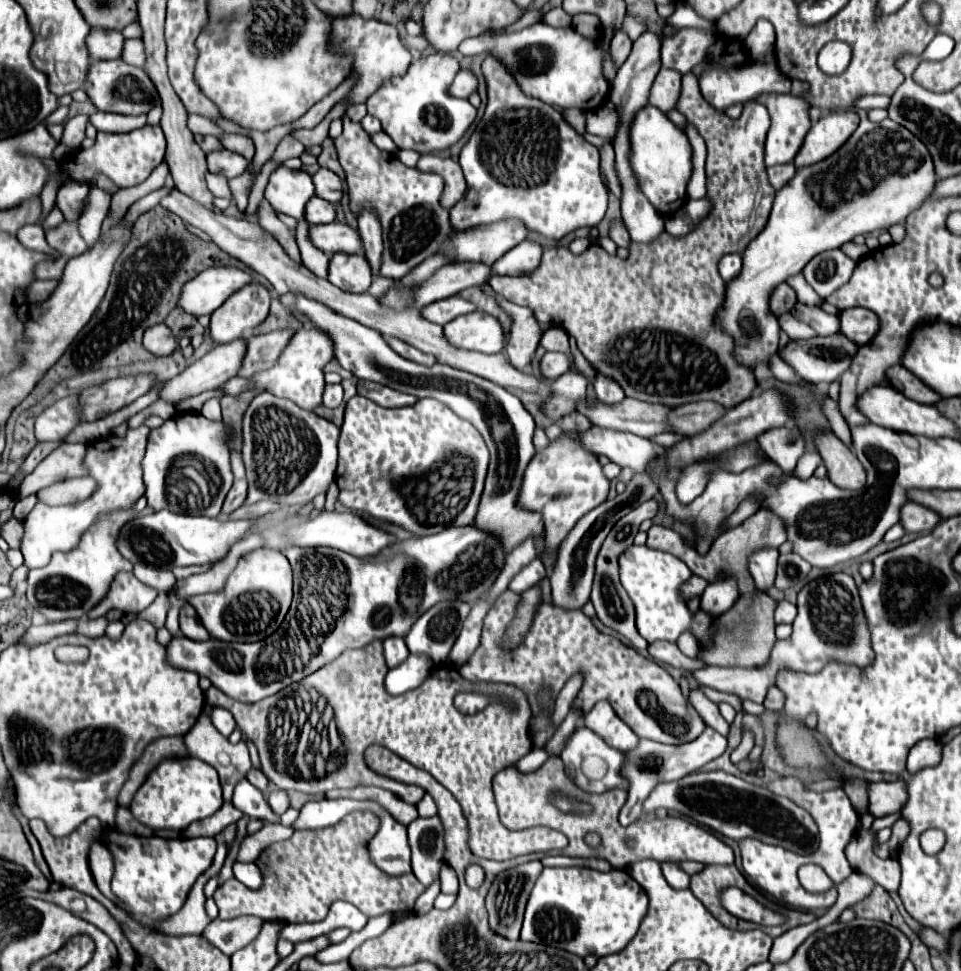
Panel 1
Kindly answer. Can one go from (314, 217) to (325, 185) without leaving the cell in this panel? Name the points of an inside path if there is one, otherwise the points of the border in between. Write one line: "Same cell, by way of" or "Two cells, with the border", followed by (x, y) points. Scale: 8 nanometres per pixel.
Two cells, with the border (316, 196), (328, 200), (330, 203), (334, 204)

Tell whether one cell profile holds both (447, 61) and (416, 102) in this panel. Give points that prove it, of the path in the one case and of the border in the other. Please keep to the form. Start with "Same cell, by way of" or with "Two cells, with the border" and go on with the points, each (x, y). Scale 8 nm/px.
Same cell, by way of (437, 82)

